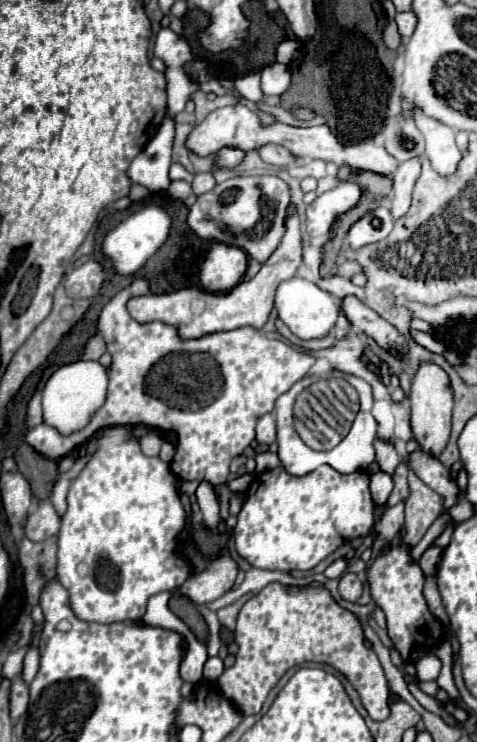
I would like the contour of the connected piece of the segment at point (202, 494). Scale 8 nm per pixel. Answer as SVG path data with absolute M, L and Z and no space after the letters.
M201 481L195 491L195 497L197 497L197 505L203 513L203 523L209 529L215 529L219 525L219 501L217 501L213 485L207 481Z

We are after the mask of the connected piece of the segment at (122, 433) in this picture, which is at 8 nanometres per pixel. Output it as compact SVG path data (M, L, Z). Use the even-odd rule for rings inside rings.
M109 427L101 431L99 437L99 447L93 455L93 459L85 465L85 469L79 473L79 477L71 483L69 495L67 495L67 513L61 519L61 531L59 531L59 573L57 579L59 583L69 591L71 597L71 607L75 615L83 621L95 621L95 623L115 623L115 621L125 621L125 619L141 619L145 615L145 607L151 595L161 593L161 591L175 591L183 585L183 581L189 577L189 565L187 561L179 555L177 551L177 535L181 533L185 525L185 509L181 507L177 487L175 487L175 477L169 469L167 463L163 463L159 457L145 457L141 453L139 441L131 437L129 427Z

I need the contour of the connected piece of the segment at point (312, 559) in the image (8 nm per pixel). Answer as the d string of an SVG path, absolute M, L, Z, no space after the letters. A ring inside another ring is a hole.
M321 465L303 477L295 477L277 467L259 473L249 485L233 529L235 549L239 557L259 569L309 571L331 555L343 539L367 535L373 527L373 509L369 475L363 471L343 475Z

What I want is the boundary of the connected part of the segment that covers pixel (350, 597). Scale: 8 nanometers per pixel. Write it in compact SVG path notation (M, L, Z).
M345 573L341 575L341 581L339 581L339 593L343 599L347 601L357 601L363 593L363 583L359 579L359 575L355 573Z

